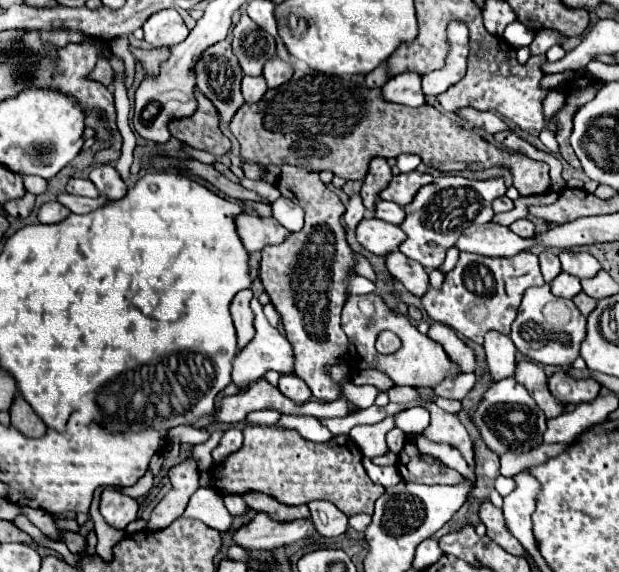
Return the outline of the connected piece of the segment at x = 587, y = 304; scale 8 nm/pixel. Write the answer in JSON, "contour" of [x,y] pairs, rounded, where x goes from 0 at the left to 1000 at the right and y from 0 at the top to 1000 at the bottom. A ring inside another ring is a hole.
{"contour":[[[934,512],[927,523],[927,533],[937,540],[937,547],[943,551],[943,554],[950,554],[960,540],[963,540],[963,523],[956,523],[956,519],[950,519],[950,516],[943,516],[943,512]]]}

